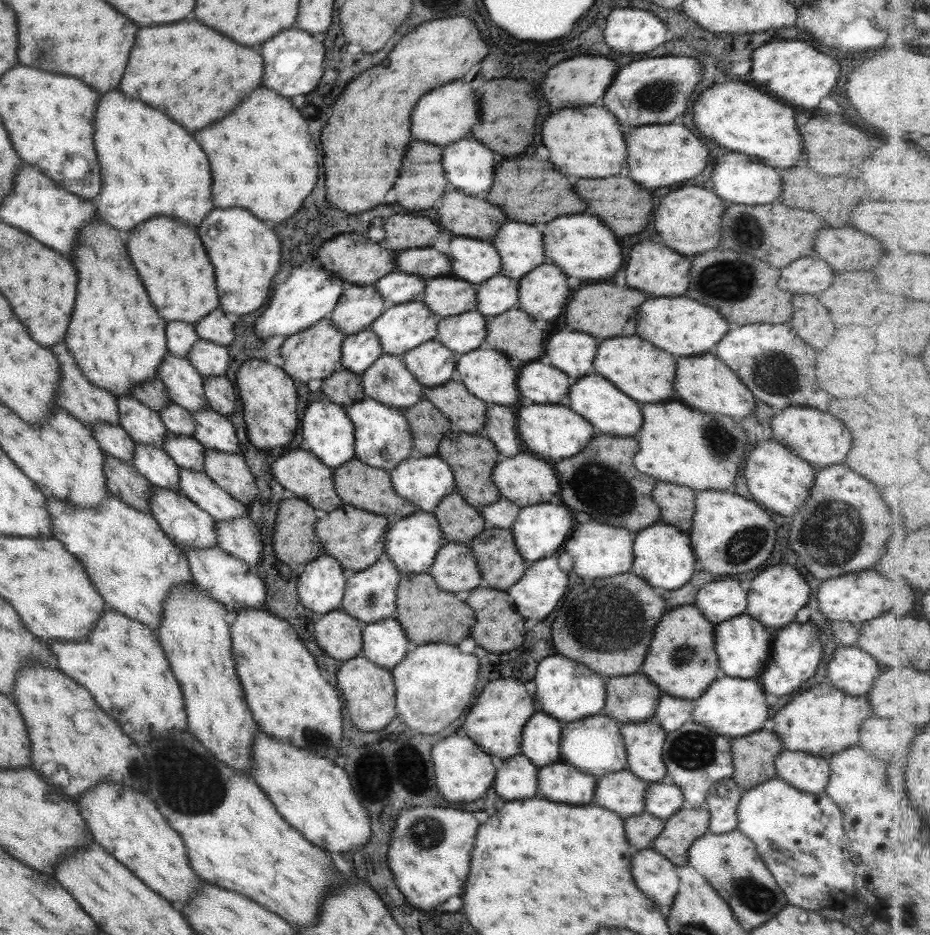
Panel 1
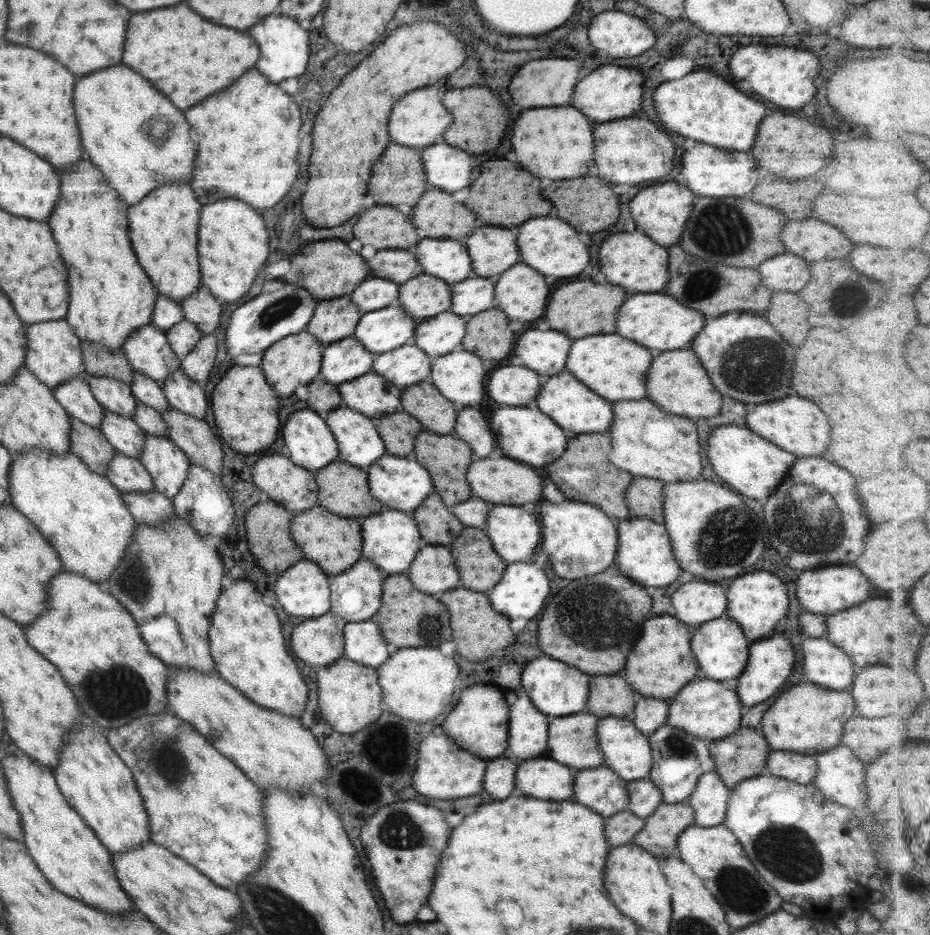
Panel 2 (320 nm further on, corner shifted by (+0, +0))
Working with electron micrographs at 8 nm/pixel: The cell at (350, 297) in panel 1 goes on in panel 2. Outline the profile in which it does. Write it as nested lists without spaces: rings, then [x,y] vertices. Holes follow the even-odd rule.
[[[349,294],[331,300],[320,300],[312,310],[304,330],[324,347],[352,337],[361,315],[351,302]]]

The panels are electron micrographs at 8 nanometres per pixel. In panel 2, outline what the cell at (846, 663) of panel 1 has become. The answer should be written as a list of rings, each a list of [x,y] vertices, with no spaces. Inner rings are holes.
[[[803,637],[799,644],[805,680],[826,690],[843,690],[853,680],[850,658],[823,637]]]

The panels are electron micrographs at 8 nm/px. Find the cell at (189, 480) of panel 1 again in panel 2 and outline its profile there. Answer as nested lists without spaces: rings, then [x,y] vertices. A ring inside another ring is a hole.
[[[144,433],[140,463],[152,480],[155,492],[171,499],[187,478],[189,460],[168,437]]]

